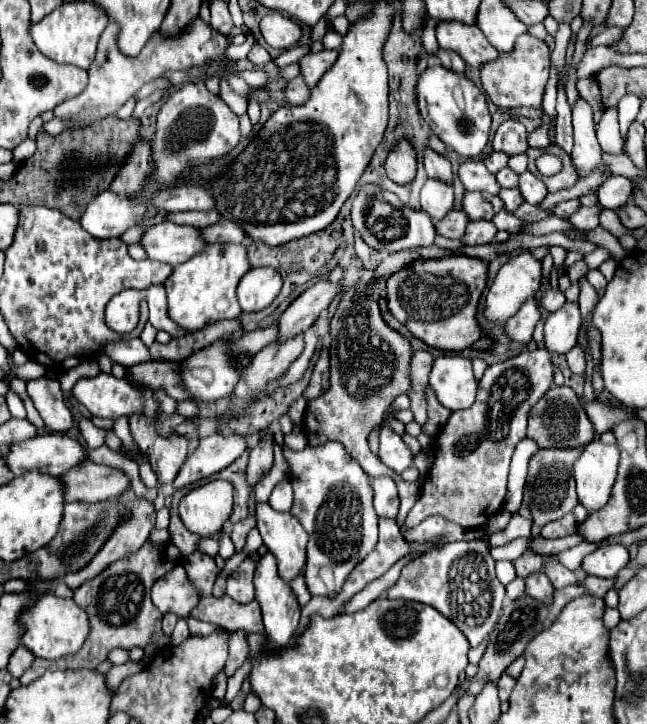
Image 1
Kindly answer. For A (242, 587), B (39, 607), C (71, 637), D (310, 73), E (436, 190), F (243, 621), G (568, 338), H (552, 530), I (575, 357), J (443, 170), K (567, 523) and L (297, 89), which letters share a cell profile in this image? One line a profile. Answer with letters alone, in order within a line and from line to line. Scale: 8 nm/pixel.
A
B C
D
E
F
G
H K
I
J
L

